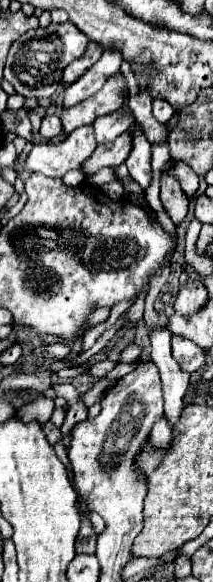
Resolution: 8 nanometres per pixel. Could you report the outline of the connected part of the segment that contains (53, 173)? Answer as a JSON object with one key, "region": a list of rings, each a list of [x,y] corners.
{"region":[[[92,125],[80,127],[68,135],[64,143],[58,145],[34,145],[24,161],[24,167],[32,173],[42,173],[46,177],[64,177],[70,169],[82,171],[82,165],[96,149],[96,139]]]}

